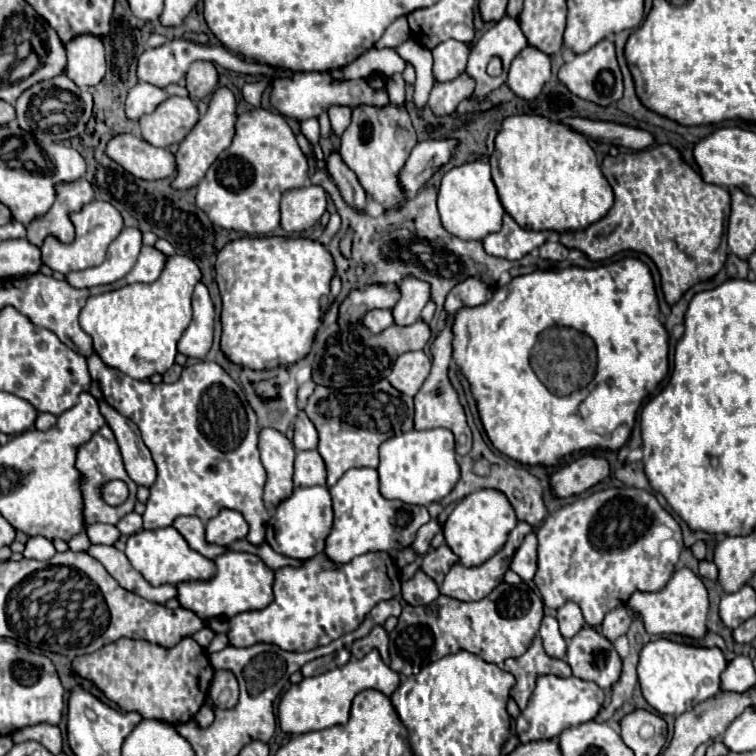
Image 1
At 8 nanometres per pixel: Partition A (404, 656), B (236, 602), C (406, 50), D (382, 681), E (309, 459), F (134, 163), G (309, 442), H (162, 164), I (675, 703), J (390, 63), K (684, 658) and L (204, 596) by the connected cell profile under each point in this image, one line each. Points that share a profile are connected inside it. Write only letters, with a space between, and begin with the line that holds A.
A
B L
C
D
E
F H
G
I K
J

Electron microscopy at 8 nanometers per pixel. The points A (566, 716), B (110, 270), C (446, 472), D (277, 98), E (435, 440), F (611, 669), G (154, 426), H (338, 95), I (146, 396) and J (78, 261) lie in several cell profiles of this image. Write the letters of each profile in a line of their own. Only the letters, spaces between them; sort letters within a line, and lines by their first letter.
A
B
C E
D H
F
G I
J

